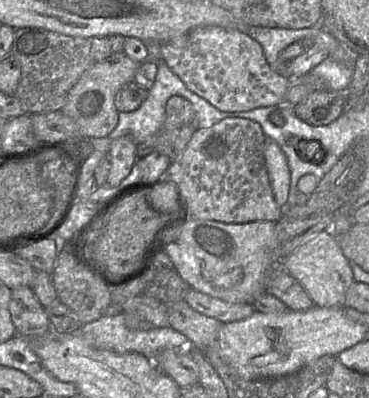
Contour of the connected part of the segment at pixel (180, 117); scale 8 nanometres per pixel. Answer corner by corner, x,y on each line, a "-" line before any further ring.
172,96
166,102
165,121
161,129
137,145
137,159
157,151
168,156
171,162
180,160
198,129
193,105
181,96

